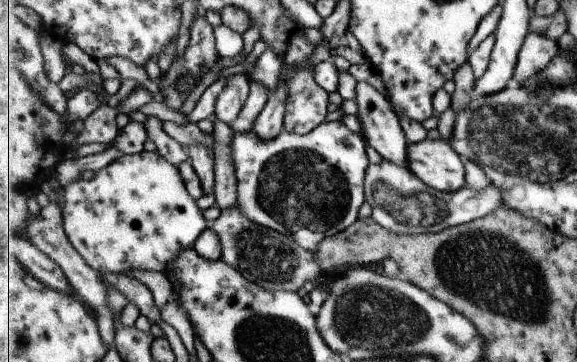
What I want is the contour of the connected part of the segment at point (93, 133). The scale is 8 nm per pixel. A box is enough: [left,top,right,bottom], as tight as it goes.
[76,104,121,146]

